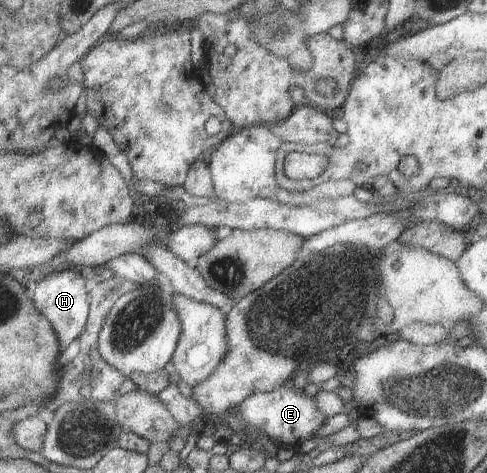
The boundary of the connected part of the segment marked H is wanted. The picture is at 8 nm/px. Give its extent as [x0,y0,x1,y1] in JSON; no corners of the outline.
[32,266,89,353]

